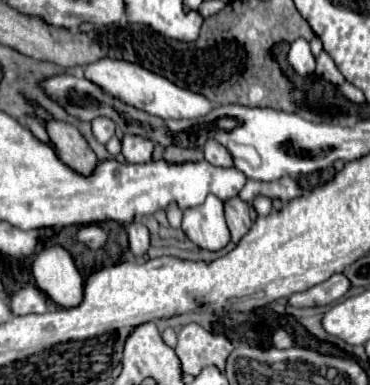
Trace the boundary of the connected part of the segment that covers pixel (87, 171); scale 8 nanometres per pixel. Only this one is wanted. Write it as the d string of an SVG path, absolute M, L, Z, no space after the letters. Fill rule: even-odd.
M39 109L39 115L47 119L47 133L57 147L59 159L67 167L71 167L75 173L89 177L93 173L93 169L97 167L97 157L89 149L89 145L81 137L81 133L69 123L55 121L55 119L47 117L45 111L41 111L41 109Z

